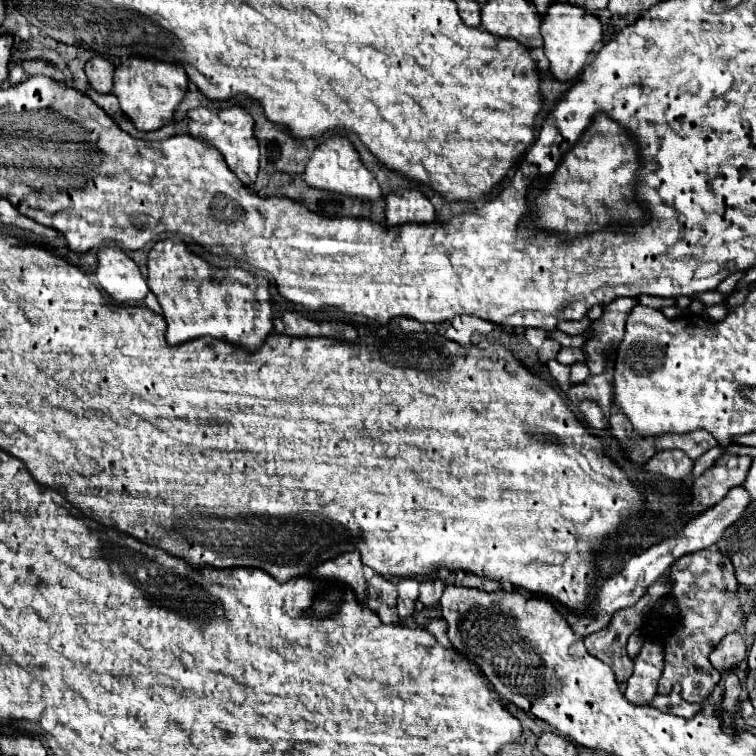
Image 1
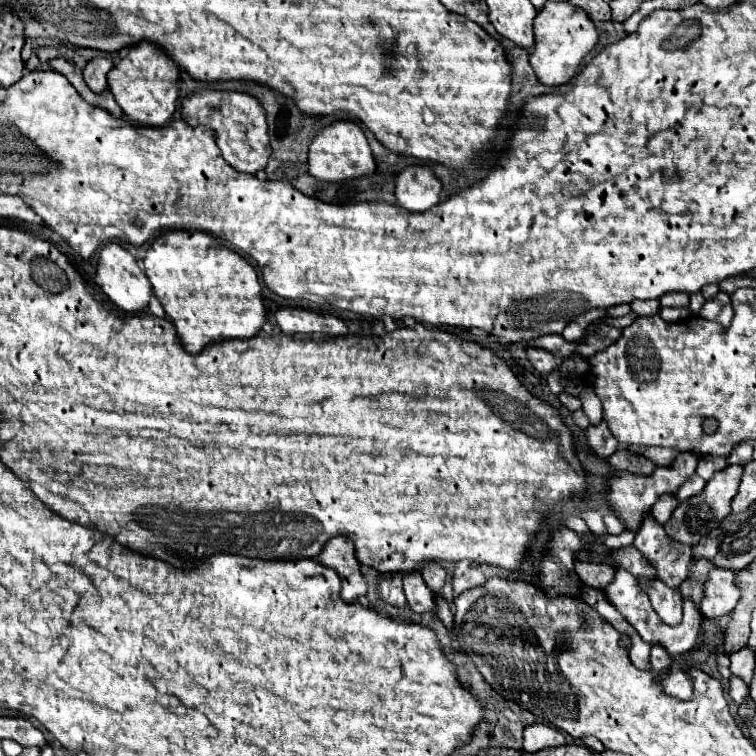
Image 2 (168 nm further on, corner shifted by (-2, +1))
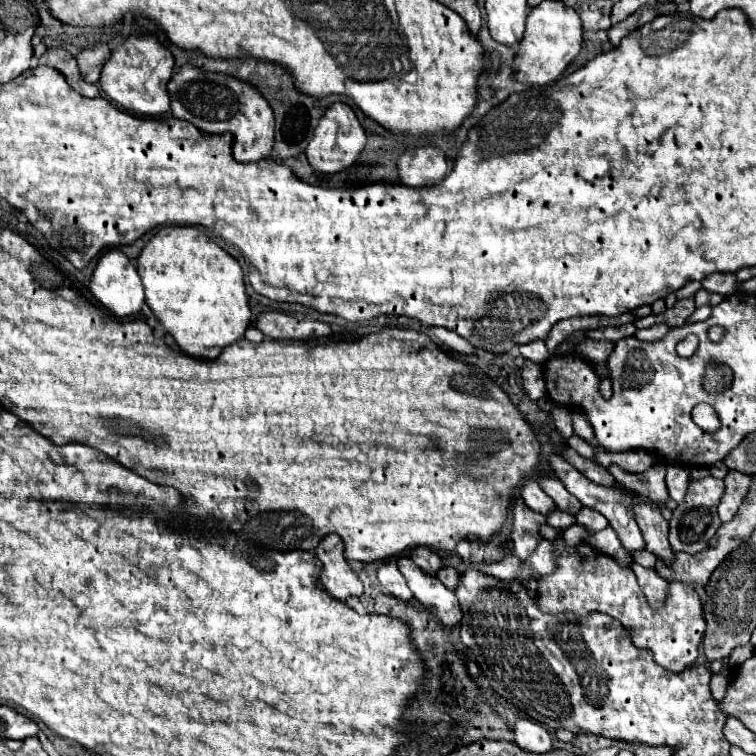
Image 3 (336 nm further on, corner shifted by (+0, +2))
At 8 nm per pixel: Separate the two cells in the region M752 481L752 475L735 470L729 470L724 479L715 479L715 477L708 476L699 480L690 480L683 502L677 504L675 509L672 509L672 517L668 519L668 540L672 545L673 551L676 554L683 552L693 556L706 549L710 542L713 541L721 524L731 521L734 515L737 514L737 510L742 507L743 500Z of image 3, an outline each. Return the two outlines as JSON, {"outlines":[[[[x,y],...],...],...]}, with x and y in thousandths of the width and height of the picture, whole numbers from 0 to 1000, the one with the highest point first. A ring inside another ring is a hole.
{"outlines":[[[[972,622],[963,623],[958,632],[959,649],[950,669],[950,680],[955,692],[963,692],[975,680],[995,636],[995,628]]],[[[937,630],[913,635],[903,664],[889,673],[889,684],[884,687],[884,714],[894,733],[903,730],[917,735],[934,726],[943,716],[955,693],[950,669],[958,649],[958,634]]]]}

